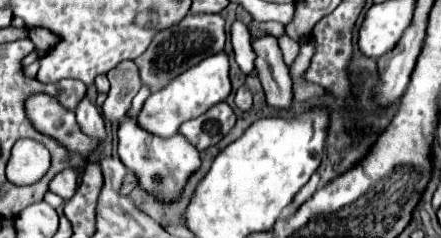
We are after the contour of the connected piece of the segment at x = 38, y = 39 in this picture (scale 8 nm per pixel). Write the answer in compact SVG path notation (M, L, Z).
M29 29L29 39L35 43L37 49L41 51L49 51L53 49L53 45L57 45L59 37L51 31L45 31L45 29Z

